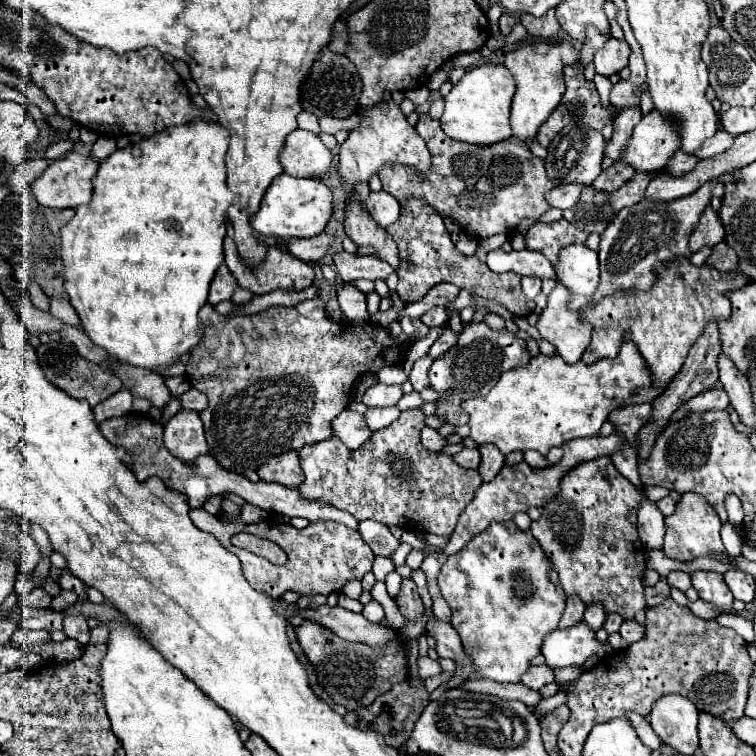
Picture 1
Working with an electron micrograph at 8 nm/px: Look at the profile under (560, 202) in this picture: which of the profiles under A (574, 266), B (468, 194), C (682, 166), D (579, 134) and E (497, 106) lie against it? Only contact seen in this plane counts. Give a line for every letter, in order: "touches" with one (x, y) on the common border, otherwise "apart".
A: apart
B: touches (545, 198)
C: apart
D: touches (570, 182)
E: apart

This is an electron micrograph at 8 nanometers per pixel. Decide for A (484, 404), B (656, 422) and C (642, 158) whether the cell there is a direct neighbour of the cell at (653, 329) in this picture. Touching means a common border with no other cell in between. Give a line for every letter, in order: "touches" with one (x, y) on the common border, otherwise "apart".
A: touches (618, 353)
B: touches (689, 350)
C: apart

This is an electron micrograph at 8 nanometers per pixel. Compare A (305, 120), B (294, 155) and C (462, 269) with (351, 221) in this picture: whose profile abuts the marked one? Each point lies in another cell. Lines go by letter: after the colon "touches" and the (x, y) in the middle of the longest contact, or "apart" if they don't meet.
A: apart
B: apart
C: touches (396, 247)

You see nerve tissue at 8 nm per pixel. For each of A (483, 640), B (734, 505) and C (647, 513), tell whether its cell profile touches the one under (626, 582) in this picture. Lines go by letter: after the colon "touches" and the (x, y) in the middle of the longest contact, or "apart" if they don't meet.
A: touches (549, 561)
B: apart
C: touches (637, 523)

